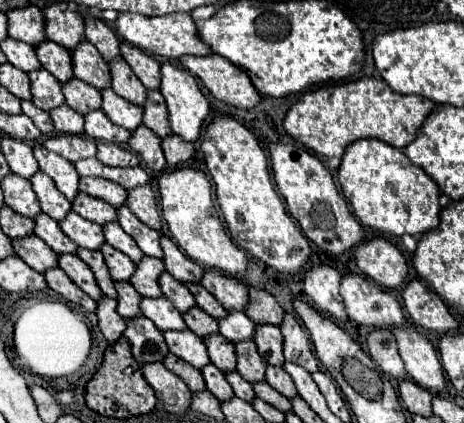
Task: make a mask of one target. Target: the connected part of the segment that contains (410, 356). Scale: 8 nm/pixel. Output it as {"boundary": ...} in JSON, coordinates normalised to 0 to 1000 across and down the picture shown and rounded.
{"boundary":[[[853,773],[853,783],[845,787],[853,797],[858,830],[871,853],[879,891],[909,915],[931,920],[935,929],[957,924],[957,877],[931,811],[892,773]]]}

